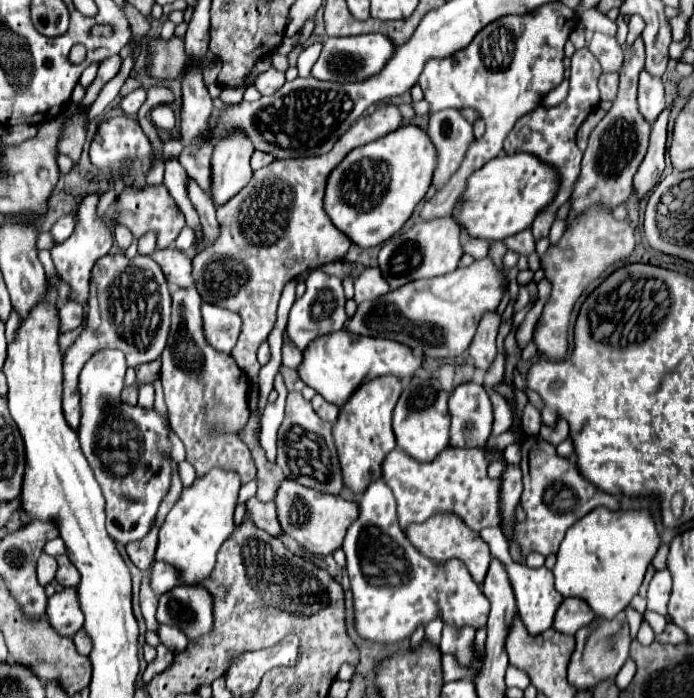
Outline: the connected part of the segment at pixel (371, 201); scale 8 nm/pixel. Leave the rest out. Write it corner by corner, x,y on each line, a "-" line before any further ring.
403,125
401,129
365,145
349,151
345,159
337,165
337,169
331,171
325,185
325,197
323,197
323,209
329,215
331,223
347,235
355,245
359,247
375,247
383,241
387,241
391,235
395,235
405,221
411,217
415,205
425,197
431,177
437,165
437,151
433,149
433,143
429,141
427,133
421,131
415,125

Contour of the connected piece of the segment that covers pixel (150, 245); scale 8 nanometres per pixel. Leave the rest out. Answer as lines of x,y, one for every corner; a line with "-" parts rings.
147,233
145,237
139,239
137,243
137,253
139,255
151,255
155,251
155,233

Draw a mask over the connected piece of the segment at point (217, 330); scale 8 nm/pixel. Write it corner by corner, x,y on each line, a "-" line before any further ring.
203,303
203,333
207,343
221,353
231,353
241,331
241,319
237,313

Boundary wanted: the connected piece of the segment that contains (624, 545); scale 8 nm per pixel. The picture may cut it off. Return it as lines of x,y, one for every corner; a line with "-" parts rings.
597,507
569,527
553,567
555,589
565,599
577,597
587,601
597,617
615,617
637,595
659,543
655,521
647,511
611,511

